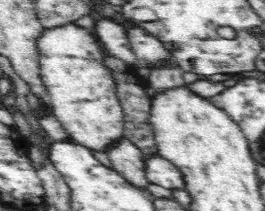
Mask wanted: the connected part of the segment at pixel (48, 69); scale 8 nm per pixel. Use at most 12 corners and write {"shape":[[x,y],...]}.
{"shape":[[74,22],[37,39],[50,110],[71,141],[146,188],[104,48]]}

